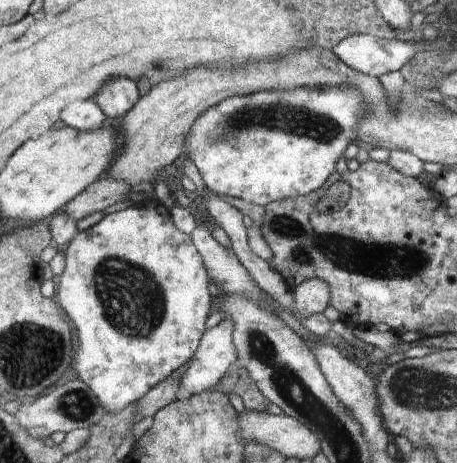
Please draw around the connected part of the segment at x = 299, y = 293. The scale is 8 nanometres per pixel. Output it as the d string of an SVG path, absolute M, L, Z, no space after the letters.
M313 278L294 288L293 313L297 317L307 317L315 313L323 313L332 306L332 294L329 283Z

